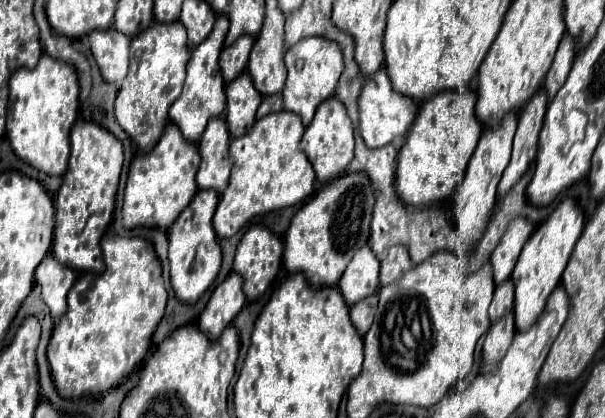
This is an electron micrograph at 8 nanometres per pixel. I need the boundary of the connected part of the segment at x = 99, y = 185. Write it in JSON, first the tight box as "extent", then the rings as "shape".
{"extent":[51,121,123,271],"shape":[[[75,121],[71,127],[71,159],[63,175],[63,185],[55,197],[55,233],[51,253],[59,263],[75,271],[103,271],[99,241],[111,223],[115,209],[115,193],[123,167],[121,143],[101,125]]]}

